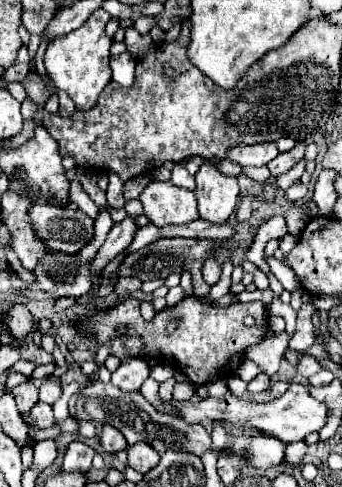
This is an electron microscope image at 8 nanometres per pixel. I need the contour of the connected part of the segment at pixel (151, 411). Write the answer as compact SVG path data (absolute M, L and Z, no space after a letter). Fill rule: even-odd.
M96 381L84 389L82 397L84 397L84 409L86 409L86 405L94 405L94 407L86 409L86 413L94 421L116 425L116 429L120 429L122 435L126 437L128 445L134 445L138 441L146 441L146 443L154 445L154 449L158 449L158 453L172 449L172 451L188 451L198 457L202 457L202 453L212 447L212 439L200 423L190 425L190 423L182 421L180 417L158 413L158 409L154 409L154 405L150 401L146 401L138 391L124 393L118 387L114 387L112 383Z

